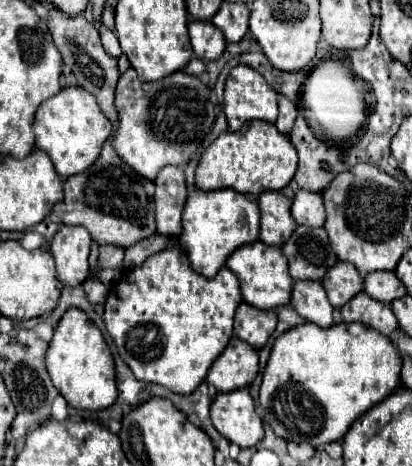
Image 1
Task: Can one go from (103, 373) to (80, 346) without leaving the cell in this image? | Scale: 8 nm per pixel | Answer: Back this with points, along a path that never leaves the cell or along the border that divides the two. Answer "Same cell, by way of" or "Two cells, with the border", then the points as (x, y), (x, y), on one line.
Same cell, by way of (104, 370), (90, 360)

